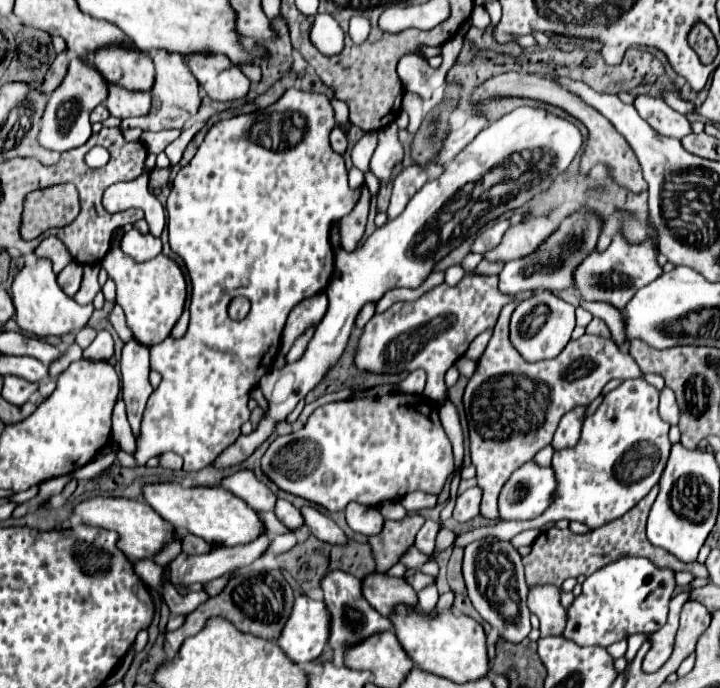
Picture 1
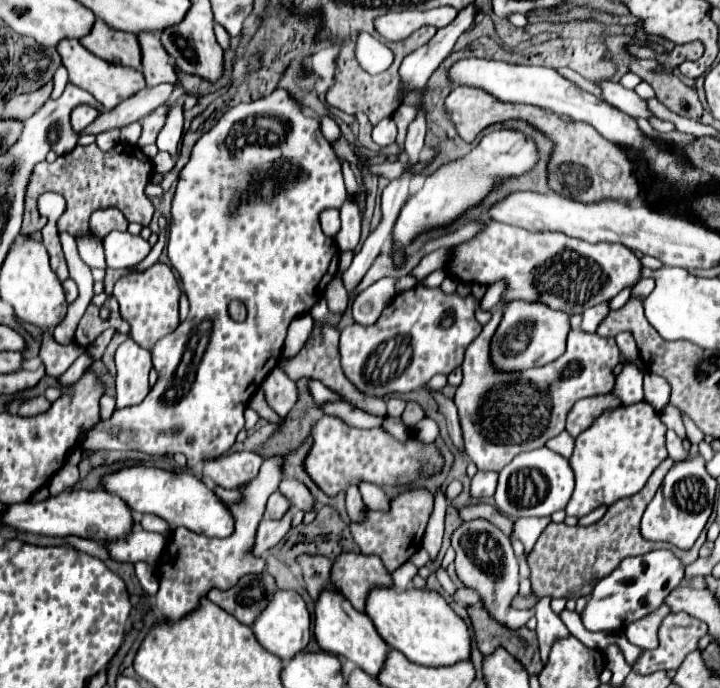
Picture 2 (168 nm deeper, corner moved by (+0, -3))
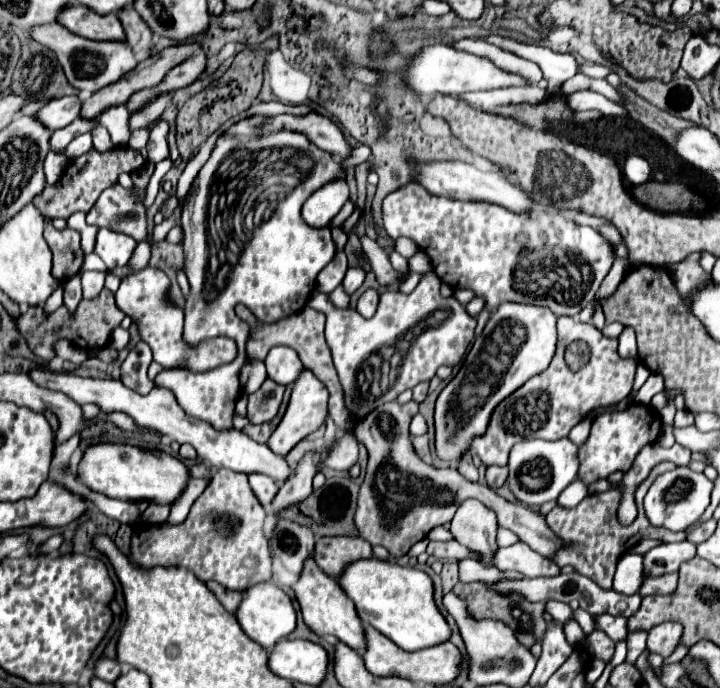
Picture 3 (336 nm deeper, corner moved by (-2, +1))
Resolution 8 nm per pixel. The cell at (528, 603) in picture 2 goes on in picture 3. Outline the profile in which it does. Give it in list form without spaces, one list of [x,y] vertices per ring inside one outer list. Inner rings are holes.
[[[558,574],[552,578],[524,578],[524,580],[502,580],[496,586],[490,586],[492,590],[496,590],[496,594],[504,594],[504,596],[512,596],[514,592],[524,596],[524,600],[528,602],[548,602],[548,600],[558,600],[558,602],[572,602],[578,600],[580,608],[590,612],[590,614],[614,614],[614,616],[626,616],[630,618],[638,608],[640,608],[640,596],[632,594],[620,594],[616,590],[604,590],[600,588],[596,582],[592,582],[590,578],[582,576],[582,574]]]

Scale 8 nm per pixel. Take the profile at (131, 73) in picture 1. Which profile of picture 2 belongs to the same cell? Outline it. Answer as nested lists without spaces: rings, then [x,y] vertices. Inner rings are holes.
[[[102,20],[94,22],[94,28],[86,36],[82,36],[80,44],[88,48],[92,54],[114,64],[132,66],[132,68],[138,68],[142,64],[140,62],[142,54],[136,34],[118,32],[116,28],[102,24]]]

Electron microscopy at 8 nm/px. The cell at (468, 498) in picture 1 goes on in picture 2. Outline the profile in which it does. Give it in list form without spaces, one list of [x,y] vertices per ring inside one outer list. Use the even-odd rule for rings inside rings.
[[[478,472],[474,478],[472,478],[472,496],[476,500],[482,500],[482,498],[488,498],[488,496],[494,496],[494,490],[496,490],[496,482],[498,482],[498,472]]]

